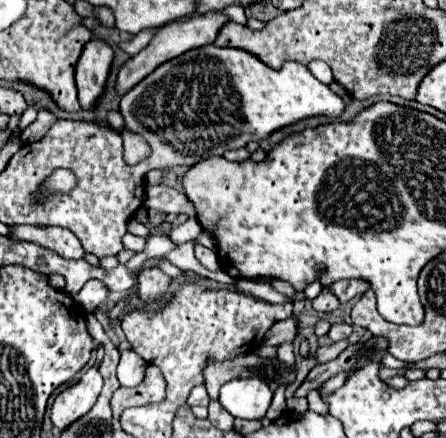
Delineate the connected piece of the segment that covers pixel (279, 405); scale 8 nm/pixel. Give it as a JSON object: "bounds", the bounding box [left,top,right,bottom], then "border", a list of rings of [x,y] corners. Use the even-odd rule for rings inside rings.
{"bounds":[266,389,286,421],"border":[[[278,389],[276,393],[274,393],[274,399],[272,399],[272,405],[270,405],[270,409],[268,409],[268,413],[266,413],[266,417],[270,419],[270,421],[274,421],[274,419],[278,419],[282,413],[286,411],[286,401],[284,401],[284,389]]]}

